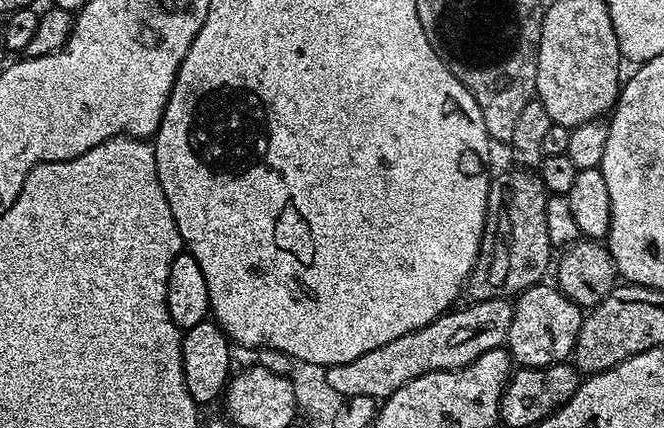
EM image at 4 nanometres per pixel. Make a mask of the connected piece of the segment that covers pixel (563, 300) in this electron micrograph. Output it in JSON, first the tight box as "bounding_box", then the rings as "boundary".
{"bounding_box":[506,282,585,368],"boundary":[[[541,282],[519,293],[512,306],[512,321],[506,347],[511,359],[526,368],[541,368],[567,361],[576,347],[585,313],[559,287]]]}

